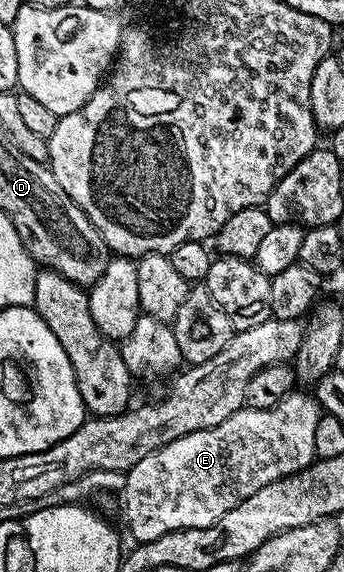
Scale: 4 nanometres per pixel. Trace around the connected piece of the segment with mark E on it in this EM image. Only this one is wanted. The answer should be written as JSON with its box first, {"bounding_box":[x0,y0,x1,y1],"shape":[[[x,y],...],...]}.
{"bounding_box":[125,393,322,543],"shape":[[[294,393],[283,397],[283,401],[271,409],[245,407],[211,429],[187,433],[187,437],[165,443],[155,449],[155,453],[147,453],[143,461],[125,472],[125,523],[134,540],[146,543],[163,537],[163,533],[215,525],[223,513],[231,513],[239,501],[247,501],[247,497],[259,493],[263,485],[271,485],[271,481],[279,481],[309,466],[315,459],[315,425],[319,425],[322,414],[312,394]]]}

